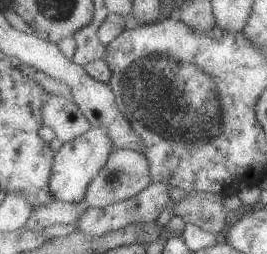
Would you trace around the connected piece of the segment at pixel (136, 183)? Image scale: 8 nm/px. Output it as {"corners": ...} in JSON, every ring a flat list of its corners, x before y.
{"corners":[[119,148,91,184,86,200,93,208,109,207,137,197,153,183,149,157,131,148]]}

